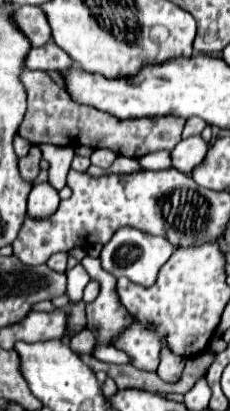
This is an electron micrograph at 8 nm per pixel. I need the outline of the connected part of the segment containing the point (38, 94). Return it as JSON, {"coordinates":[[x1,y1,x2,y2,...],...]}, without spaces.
{"coordinates":[[24,70,20,76,22,85,28,93,28,111,20,125,18,135,30,141,32,145,52,143,52,145,88,145,92,149,106,147,112,149,116,155,124,157,142,157,146,153,158,151,158,149,174,149,174,145,182,139,184,119,166,115,164,117,164,137,162,129,158,127,156,117,138,117,138,119,118,119,110,113,98,111,88,105,78,105,70,99,70,95,56,85,48,73,44,71]]}

